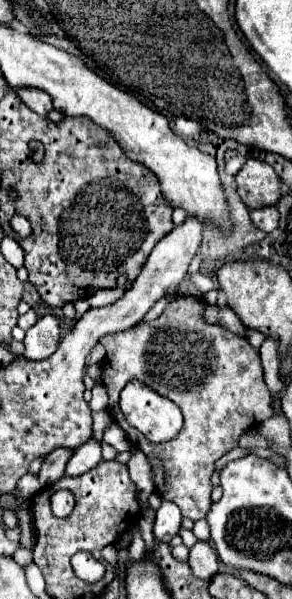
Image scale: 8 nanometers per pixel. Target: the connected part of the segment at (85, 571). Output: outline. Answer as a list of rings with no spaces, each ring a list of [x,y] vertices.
[[[80,552],[72,558],[72,568],[74,572],[88,582],[98,582],[104,576],[104,566],[88,552]]]

